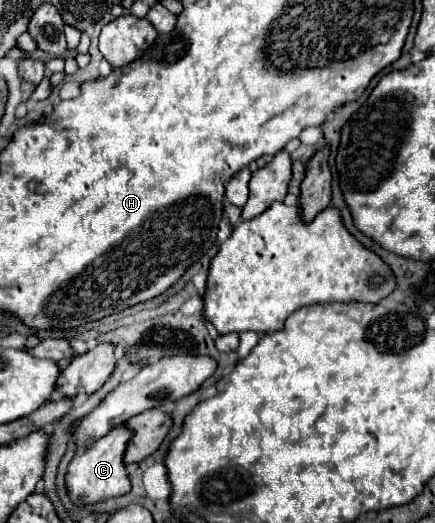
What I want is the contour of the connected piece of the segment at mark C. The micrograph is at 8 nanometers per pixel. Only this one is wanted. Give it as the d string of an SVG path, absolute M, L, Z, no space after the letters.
M125 424L119 428L113 428L113 432L107 432L107 436L103 436L103 440L97 440L91 448L83 450L81 454L77 454L67 470L67 488L69 488L69 496L77 506L87 506L87 504L97 504L105 498L113 498L113 496L123 496L131 490L131 480L129 474L125 470L125 450L127 444L131 442L133 430L127 428Z

